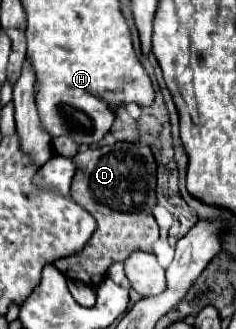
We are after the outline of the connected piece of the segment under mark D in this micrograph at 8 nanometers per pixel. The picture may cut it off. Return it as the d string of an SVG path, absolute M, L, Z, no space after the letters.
M122 142L94 150L90 148L86 152L78 152L72 160L78 166L72 182L72 200L94 216L98 230L94 230L94 236L86 242L82 252L64 256L58 260L56 268L68 280L98 286L104 280L110 264L124 262L136 250L152 252L154 242L158 240L158 224L152 216L152 208L156 204L158 164L152 148L140 142Z

